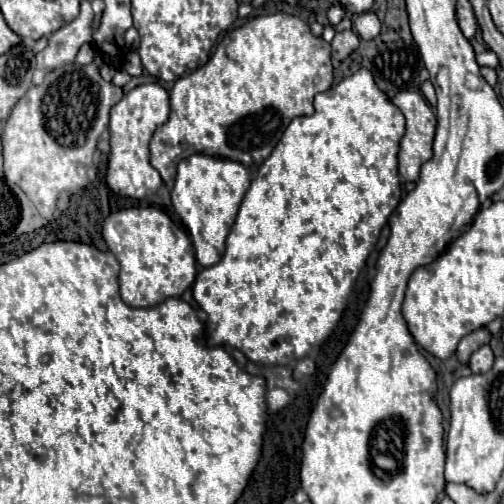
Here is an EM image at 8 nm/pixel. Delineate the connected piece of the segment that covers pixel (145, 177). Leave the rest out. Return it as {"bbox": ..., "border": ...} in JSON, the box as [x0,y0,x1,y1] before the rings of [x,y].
{"bbox":[108,83,170,199],"border":[[[146,83],[138,85],[132,91],[128,91],[120,103],[116,103],[110,111],[109,132],[110,149],[108,155],[108,187],[114,193],[142,199],[150,193],[156,193],[162,185],[160,173],[150,163],[150,149],[148,143],[156,131],[158,125],[168,121],[170,105],[168,105],[168,92],[158,83]]]}

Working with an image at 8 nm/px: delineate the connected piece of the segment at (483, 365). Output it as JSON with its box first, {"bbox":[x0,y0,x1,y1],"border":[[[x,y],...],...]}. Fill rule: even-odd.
{"bbox":[468,345,494,373],"border":[[[482,345],[478,351],[472,353],[468,367],[472,373],[488,373],[492,369],[492,363],[494,363],[494,355],[490,345]]]}

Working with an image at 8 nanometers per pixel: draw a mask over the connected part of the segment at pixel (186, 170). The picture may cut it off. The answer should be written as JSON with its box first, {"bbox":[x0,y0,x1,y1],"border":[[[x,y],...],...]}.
{"bbox":[170,153,250,267],"border":[[[194,153],[178,163],[176,183],[170,193],[172,207],[188,231],[196,249],[196,259],[202,267],[210,267],[220,261],[220,253],[224,253],[224,241],[236,221],[236,213],[244,193],[248,191],[248,185],[250,175],[238,161]]]}

